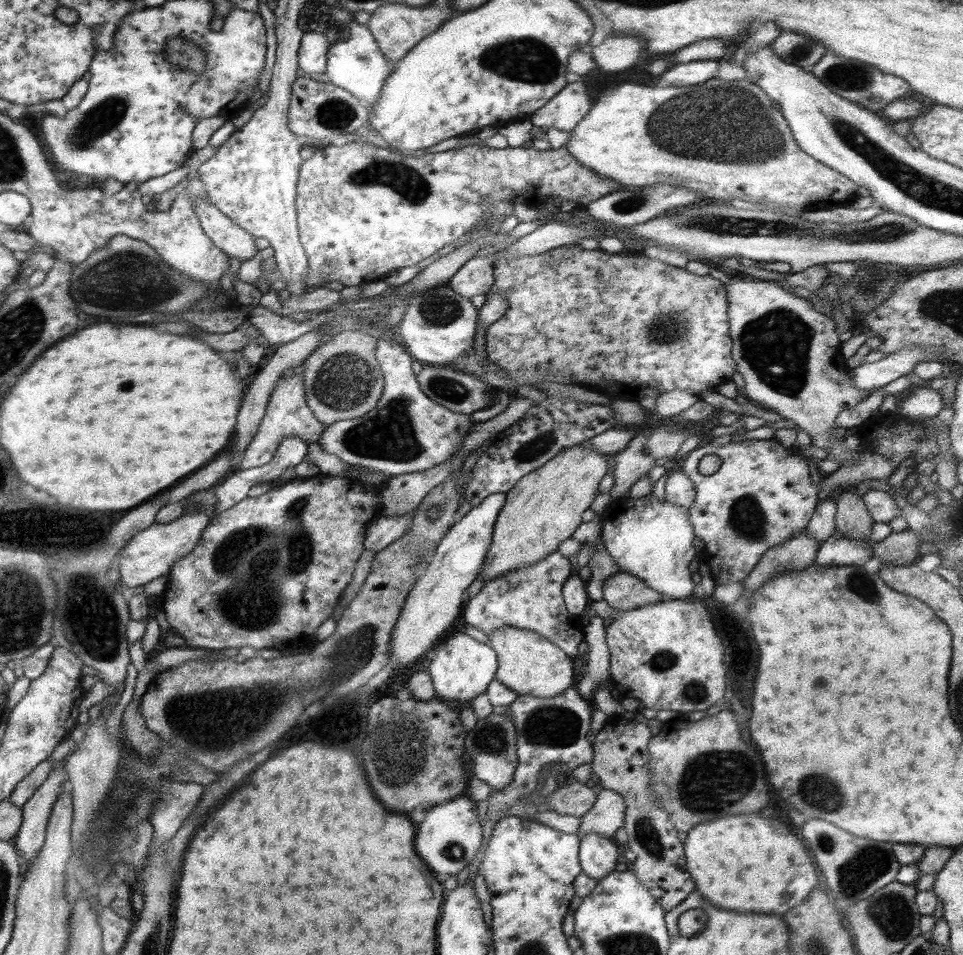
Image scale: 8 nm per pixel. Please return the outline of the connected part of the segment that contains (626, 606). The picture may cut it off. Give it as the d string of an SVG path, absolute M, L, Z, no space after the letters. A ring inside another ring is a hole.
M626 572L613 574L604 582L603 600L616 611L634 610L661 602L663 599L664 596Z

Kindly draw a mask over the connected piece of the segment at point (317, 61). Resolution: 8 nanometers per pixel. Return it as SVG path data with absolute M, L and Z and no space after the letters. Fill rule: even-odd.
M304 33L298 51L298 64L303 76L326 72L328 47L328 39L322 33Z

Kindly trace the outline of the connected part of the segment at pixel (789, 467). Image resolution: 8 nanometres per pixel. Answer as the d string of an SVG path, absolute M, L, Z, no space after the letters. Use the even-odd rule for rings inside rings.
M741 437L722 446L696 447L681 465L697 492L688 508L689 519L695 536L704 542L703 557L716 583L743 582L769 548L805 530L818 506L819 489L810 478L811 462L796 448L785 448L774 438ZM706 454L721 458L720 476L698 474L698 460ZM710 480L714 482L716 492L710 490Z

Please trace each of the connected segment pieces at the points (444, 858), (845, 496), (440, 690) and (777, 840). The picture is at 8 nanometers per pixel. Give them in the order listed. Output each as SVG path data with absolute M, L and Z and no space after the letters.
M458 795L425 811L424 822L418 826L414 846L418 856L434 870L452 876L464 870L480 851L483 838L481 804L470 797Z
M844 492L836 500L835 530L850 540L865 540L874 520L867 511L862 493Z
M457 632L447 636L434 648L436 657L430 662L428 672L435 688L436 698L442 701L469 702L485 692L495 679L497 654L489 645L482 644L468 634Z
M758 814L728 816L698 824L688 831L684 852L695 890L710 904L724 910L782 914L807 899L818 884L810 850L786 824Z

